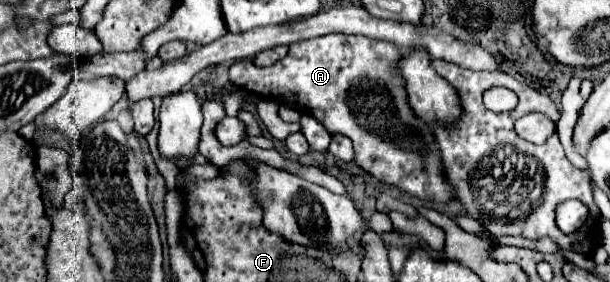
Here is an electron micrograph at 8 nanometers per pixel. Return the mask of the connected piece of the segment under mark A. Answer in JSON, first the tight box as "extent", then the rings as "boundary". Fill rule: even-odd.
{"extent":[230,33,454,203],"boundary":[[[328,33],[292,43],[288,55],[266,69],[246,59],[238,61],[230,67],[230,81],[262,99],[310,113],[330,133],[350,137],[356,149],[354,161],[376,179],[396,185],[418,199],[448,203],[454,199],[454,185],[446,177],[432,127],[412,111],[406,81],[394,71],[400,57],[394,43]]]}

